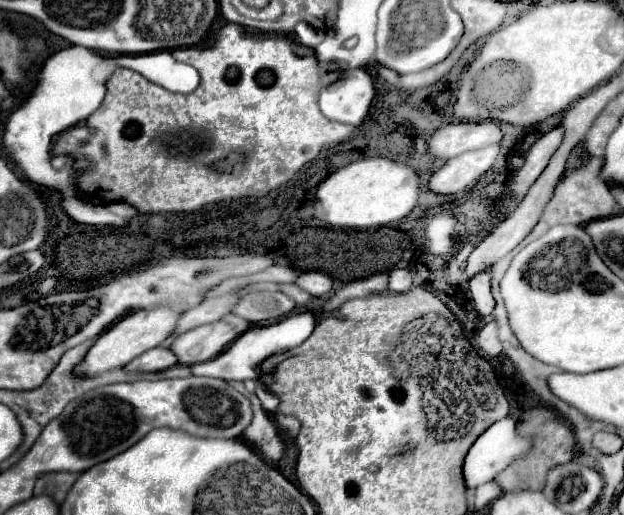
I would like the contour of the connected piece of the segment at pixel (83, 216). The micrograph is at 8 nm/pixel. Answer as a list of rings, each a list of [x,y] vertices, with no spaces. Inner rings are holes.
[[[63,197],[61,207],[69,215],[69,219],[73,219],[77,223],[105,225],[105,227],[123,227],[123,225],[127,225],[127,219],[111,213],[105,205],[89,205],[89,203],[81,203],[77,199]]]

